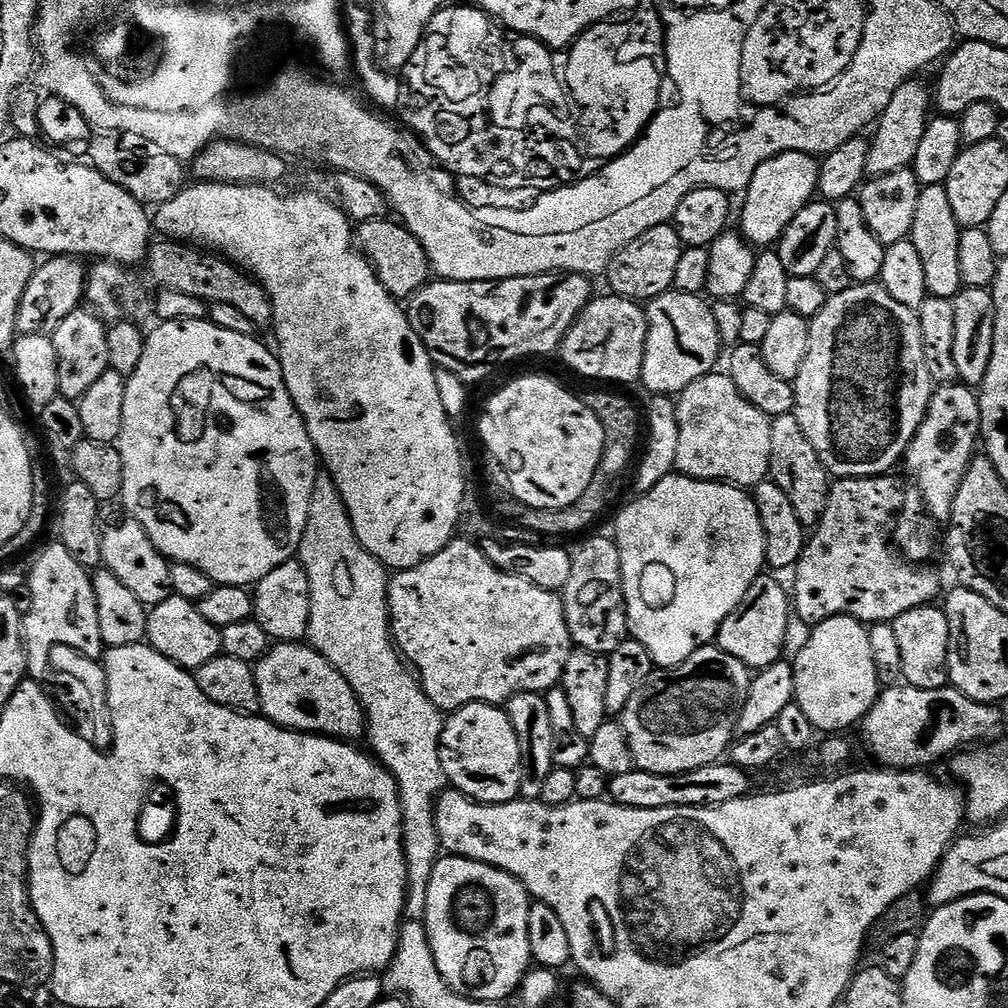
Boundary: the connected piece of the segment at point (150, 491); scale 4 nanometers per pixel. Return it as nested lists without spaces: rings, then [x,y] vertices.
[[[165,320],[155,325],[153,332],[147,333],[142,362],[138,362],[138,370],[127,377],[126,402],[122,406],[122,434],[118,447],[122,454],[124,477],[122,478],[123,507],[142,522],[146,534],[150,534],[150,542],[169,562],[194,566],[211,578],[213,585],[238,586],[248,588],[254,586],[270,570],[278,570],[299,553],[302,534],[308,525],[310,514],[310,494],[314,494],[314,482],[318,475],[318,457],[316,447],[300,417],[300,411],[290,398],[290,390],[286,390],[286,382],[282,374],[280,357],[271,347],[268,348],[256,336],[234,334],[234,330],[222,330],[222,326],[206,320]]]

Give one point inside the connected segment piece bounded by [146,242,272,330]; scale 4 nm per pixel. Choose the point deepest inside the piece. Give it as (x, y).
(178, 267)

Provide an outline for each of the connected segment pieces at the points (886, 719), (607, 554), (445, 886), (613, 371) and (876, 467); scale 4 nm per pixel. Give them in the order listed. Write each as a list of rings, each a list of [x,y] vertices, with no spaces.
[[[903,682],[885,687],[876,697],[874,706],[858,725],[860,736],[864,739],[864,748],[877,760],[879,767],[898,768],[901,770],[924,770],[928,764],[936,764],[940,759],[951,758],[957,752],[969,746],[988,742],[1000,728],[1001,709],[994,704],[975,704],[966,694],[951,686],[938,690],[922,690]]]
[[[589,535],[580,549],[572,552],[570,582],[562,590],[566,626],[576,648],[585,648],[611,656],[624,640],[629,639],[628,607],[624,601],[622,554],[615,539]]]
[[[441,855],[432,867],[430,890],[426,894],[426,918],[422,921],[428,931],[434,962],[438,962],[438,974],[446,978],[454,991],[471,1000],[503,1002],[507,996],[515,997],[533,963],[530,954],[531,909],[530,897],[522,882],[508,872],[468,860],[465,856]]]
[[[597,295],[589,300],[572,329],[564,336],[558,356],[580,376],[613,380],[616,384],[637,383],[642,374],[642,358],[646,354],[648,313],[637,301],[628,300],[625,296],[607,295]]]
[[[879,282],[871,284],[853,283],[852,287],[842,290],[842,294],[828,296],[825,305],[818,310],[816,316],[808,325],[810,342],[806,346],[806,358],[802,358],[802,370],[798,370],[794,387],[796,390],[796,406],[794,415],[798,418],[798,426],[802,426],[802,434],[810,438],[810,446],[820,455],[824,468],[833,477],[851,478],[854,476],[883,476],[893,471],[892,467],[899,465],[908,451],[914,434],[922,426],[932,401],[934,382],[930,378],[930,370],[926,370],[926,350],[922,346],[922,326],[917,309],[910,306],[901,306],[895,298],[886,294]]]

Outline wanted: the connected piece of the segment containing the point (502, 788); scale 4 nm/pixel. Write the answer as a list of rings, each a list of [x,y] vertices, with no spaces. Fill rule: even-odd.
[[[467,704],[465,708],[456,709],[444,721],[440,735],[440,757],[445,781],[455,791],[480,804],[505,804],[520,795],[522,754],[518,750],[518,734],[514,734],[514,726],[503,707],[494,704]]]

